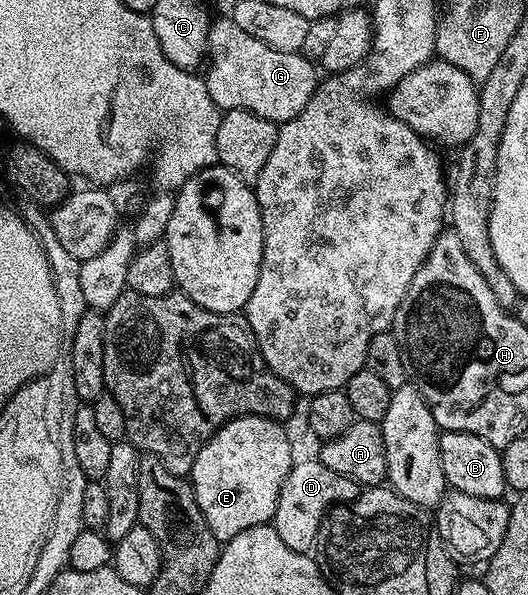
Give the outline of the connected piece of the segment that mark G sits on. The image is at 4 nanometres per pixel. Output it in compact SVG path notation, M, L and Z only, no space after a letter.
M232 17L215 18L211 22L206 49L206 88L212 101L223 113L251 111L281 125L300 114L320 82L319 68L315 60L305 59L299 52L281 52L271 45L266 45L264 41L244 33Z

